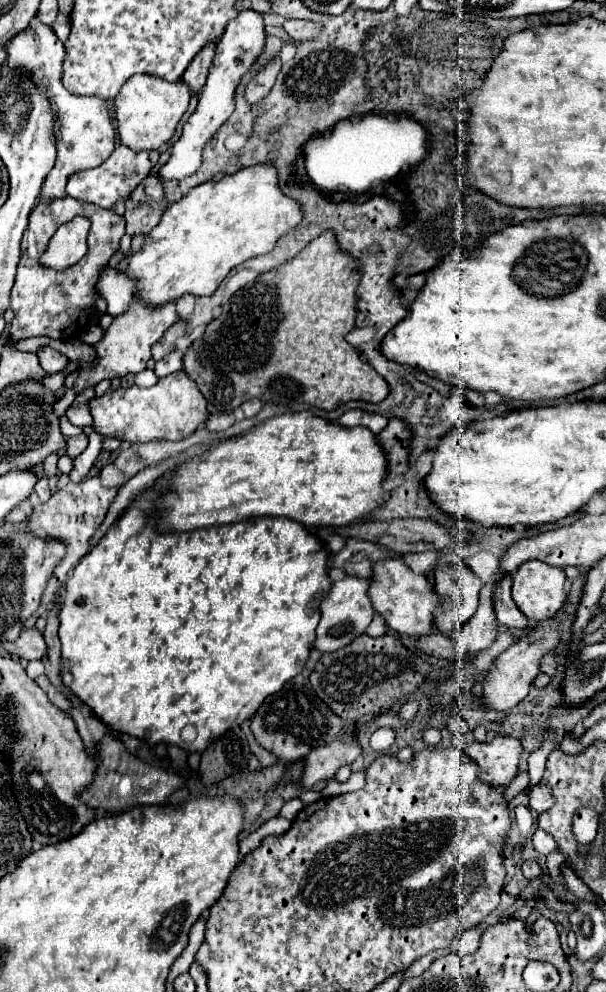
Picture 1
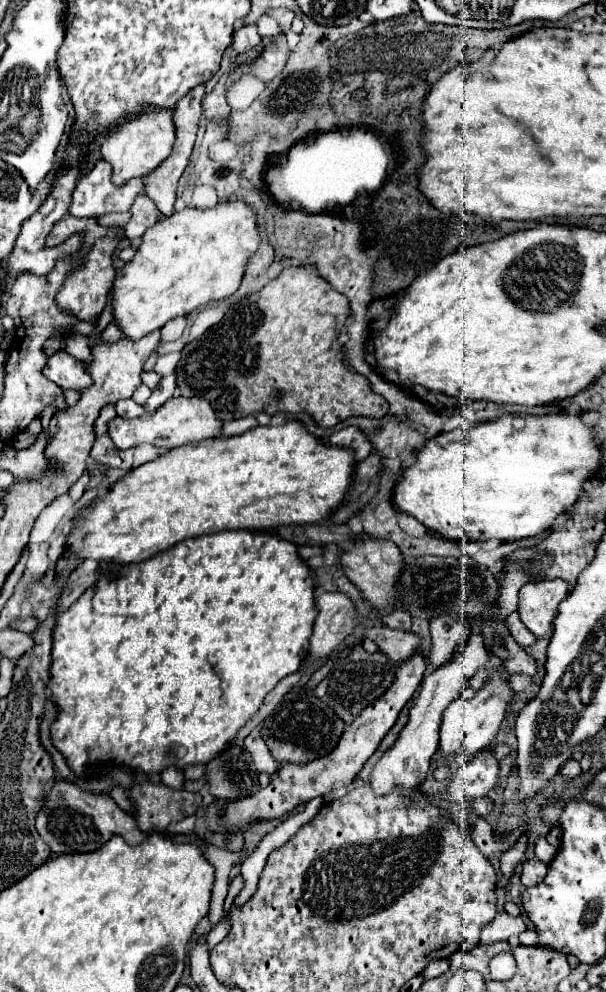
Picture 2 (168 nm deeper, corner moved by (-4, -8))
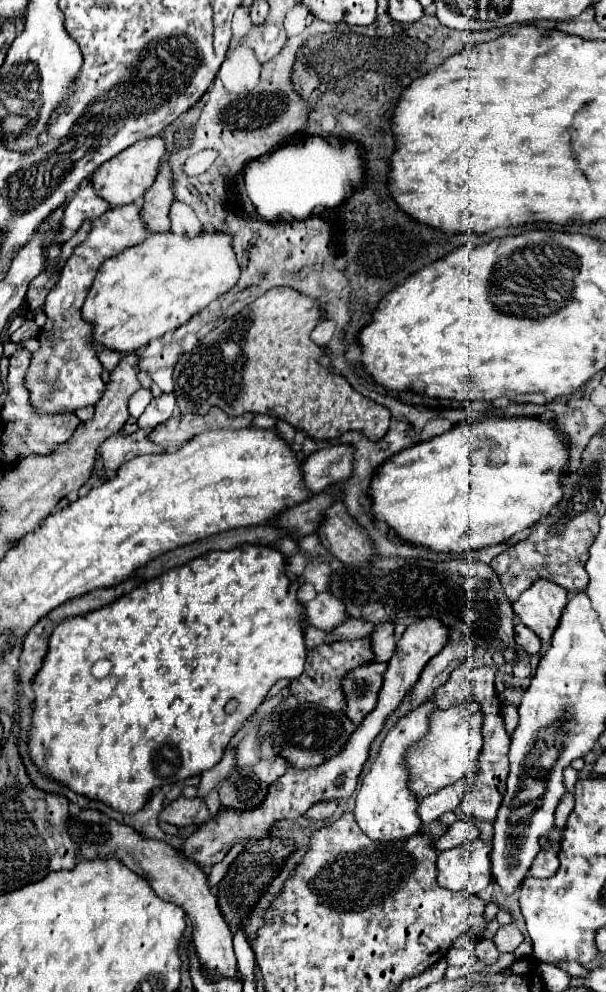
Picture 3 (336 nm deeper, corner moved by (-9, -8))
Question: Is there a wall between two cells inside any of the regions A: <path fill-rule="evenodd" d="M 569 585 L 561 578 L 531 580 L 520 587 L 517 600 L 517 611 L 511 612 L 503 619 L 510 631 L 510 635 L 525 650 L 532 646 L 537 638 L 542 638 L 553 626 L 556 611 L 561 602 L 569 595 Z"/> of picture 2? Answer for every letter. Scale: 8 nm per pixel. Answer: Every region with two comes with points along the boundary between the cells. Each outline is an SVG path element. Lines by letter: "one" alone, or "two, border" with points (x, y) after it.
A: two, border (517, 610), (521, 623), (536, 638)

